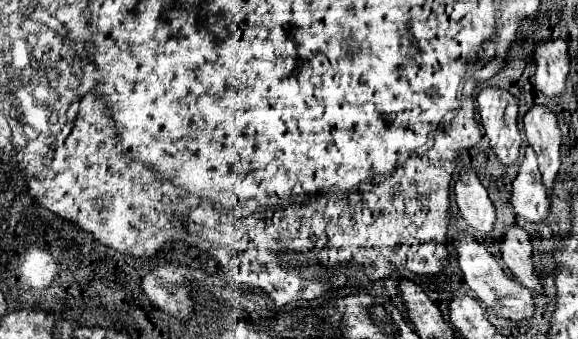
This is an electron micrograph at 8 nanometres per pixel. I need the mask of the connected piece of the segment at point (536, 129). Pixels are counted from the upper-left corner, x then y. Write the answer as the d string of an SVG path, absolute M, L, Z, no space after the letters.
M533 104L529 112L523 116L523 126L525 126L527 142L539 158L543 184L551 192L551 184L555 182L561 166L561 158L559 158L561 132L557 126L557 116L545 104Z

